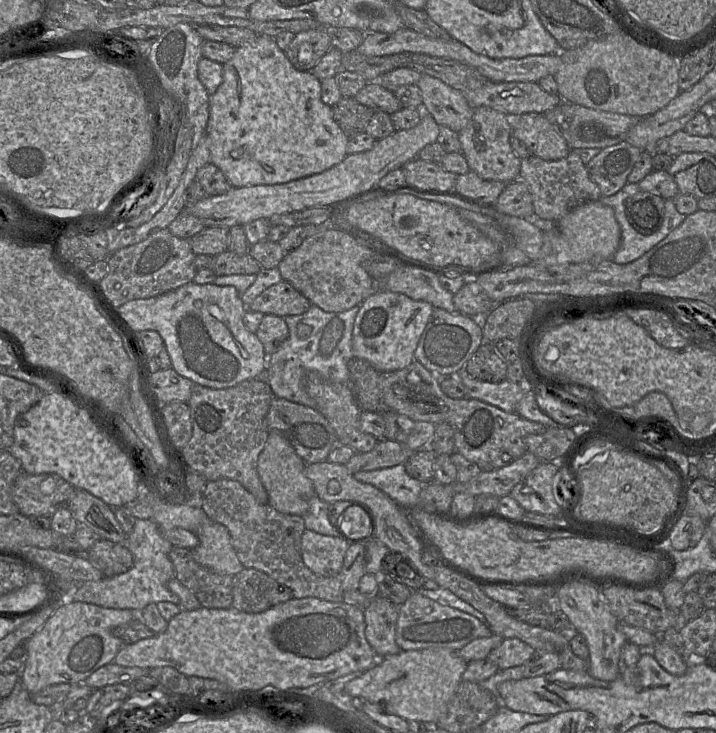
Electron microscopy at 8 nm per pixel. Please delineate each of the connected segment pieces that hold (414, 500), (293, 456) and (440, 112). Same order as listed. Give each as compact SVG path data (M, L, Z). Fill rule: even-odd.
M404 463L372 471L360 471L354 477L384 492L407 513L419 507L423 483L407 474Z
M270 430L265 447L261 452L257 471L274 509L283 514L304 516L309 500L316 495L313 483L305 476L304 460L295 452L290 442L277 430Z
M421 73L416 83L423 98L423 113L431 115L440 126L460 132L473 116L465 93L438 78Z

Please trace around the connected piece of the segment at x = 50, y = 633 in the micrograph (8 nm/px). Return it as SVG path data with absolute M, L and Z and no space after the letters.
M63 600L55 608L45 624L25 642L27 658L24 663L20 681L29 694L36 693L48 686L59 683L71 685L82 684L95 670L111 663L118 651L125 645L121 639L112 634L112 630L135 618L130 609L104 608L95 604Z

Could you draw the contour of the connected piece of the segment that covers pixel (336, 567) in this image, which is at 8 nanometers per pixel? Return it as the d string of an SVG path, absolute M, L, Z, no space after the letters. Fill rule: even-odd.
M306 529L301 537L304 564L323 577L336 576L343 567L349 541L343 536L327 536Z

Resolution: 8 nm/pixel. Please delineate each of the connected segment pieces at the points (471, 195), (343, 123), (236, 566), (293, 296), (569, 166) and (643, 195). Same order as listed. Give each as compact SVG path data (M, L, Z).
M470 171L458 175L454 192L468 200L483 206L495 206L499 196L508 183L481 178L477 173Z
M342 97L332 109L334 120L349 138L365 132L375 114L375 110L354 97Z
M208 519L195 533L199 544L191 550L200 565L219 575L236 575L243 571L233 546L229 530L222 524Z
M282 280L265 289L254 301L246 306L248 310L285 317L300 315L311 306L310 301L291 284Z
M570 151L567 157L555 161L529 156L521 160L520 180L529 188L534 205L534 218L558 222L576 207L602 197L599 186L589 176L578 154Z
M638 191L626 201L626 216L642 235L656 232L662 225L665 199L650 192Z

